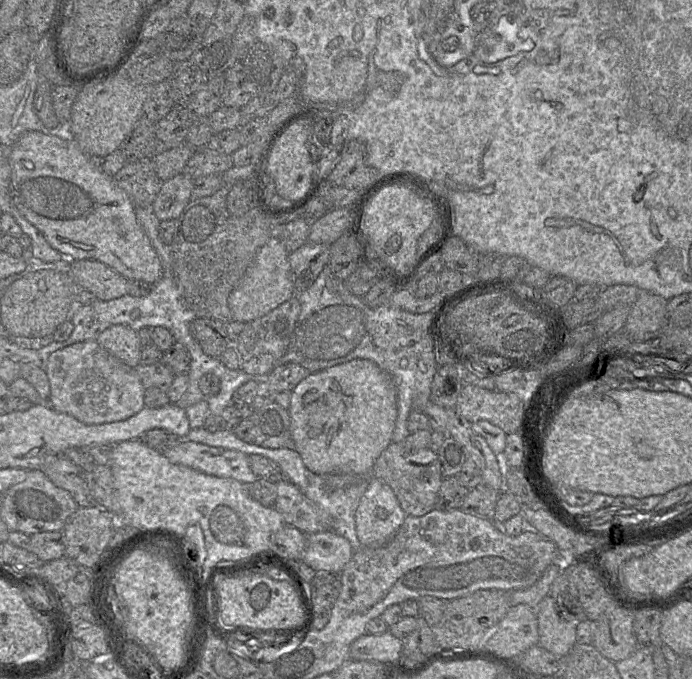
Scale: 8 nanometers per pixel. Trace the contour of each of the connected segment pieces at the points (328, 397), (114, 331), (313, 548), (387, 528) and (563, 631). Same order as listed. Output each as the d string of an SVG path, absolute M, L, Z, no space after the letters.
M353 359L310 373L290 392L291 439L305 466L318 475L371 476L379 455L393 441L397 389L376 363Z
M111 325L99 334L96 341L129 367L136 368L140 363L142 347L138 333L127 325Z
M334 531L306 534L306 536L302 561L315 571L340 573L354 554L350 542Z
M370 477L355 514L356 533L362 547L381 547L389 543L406 517L391 487Z
M549 594L536 608L539 645L556 656L566 656L576 645L576 625L562 619Z

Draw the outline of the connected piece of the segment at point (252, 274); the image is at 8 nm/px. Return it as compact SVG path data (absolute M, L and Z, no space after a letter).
M271 237L257 252L240 283L228 297L232 320L243 323L270 312L295 295L289 253L280 238Z

